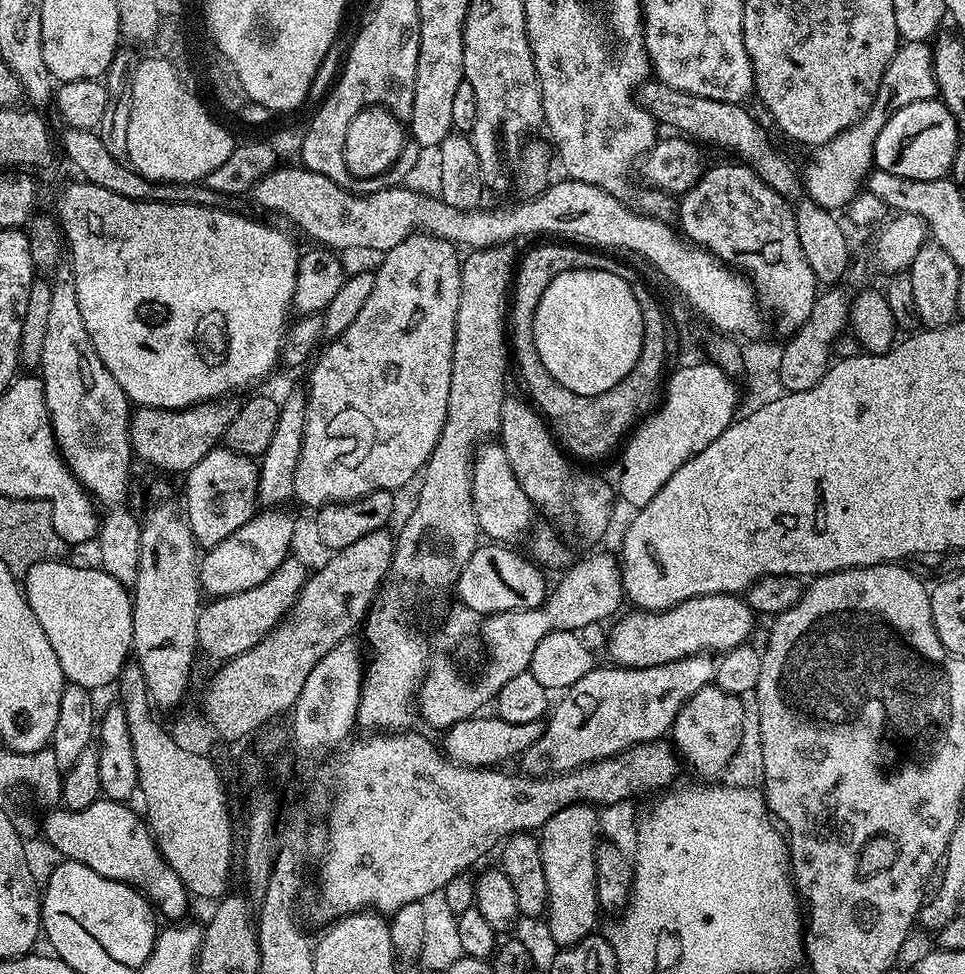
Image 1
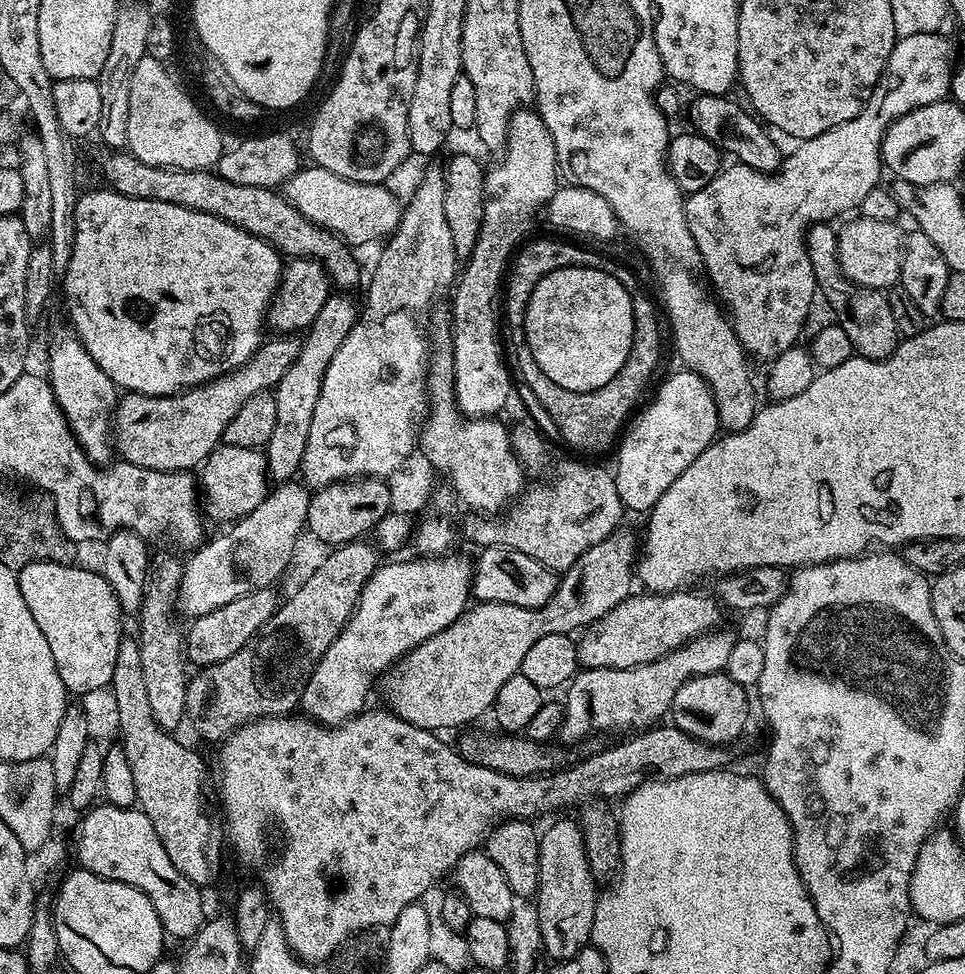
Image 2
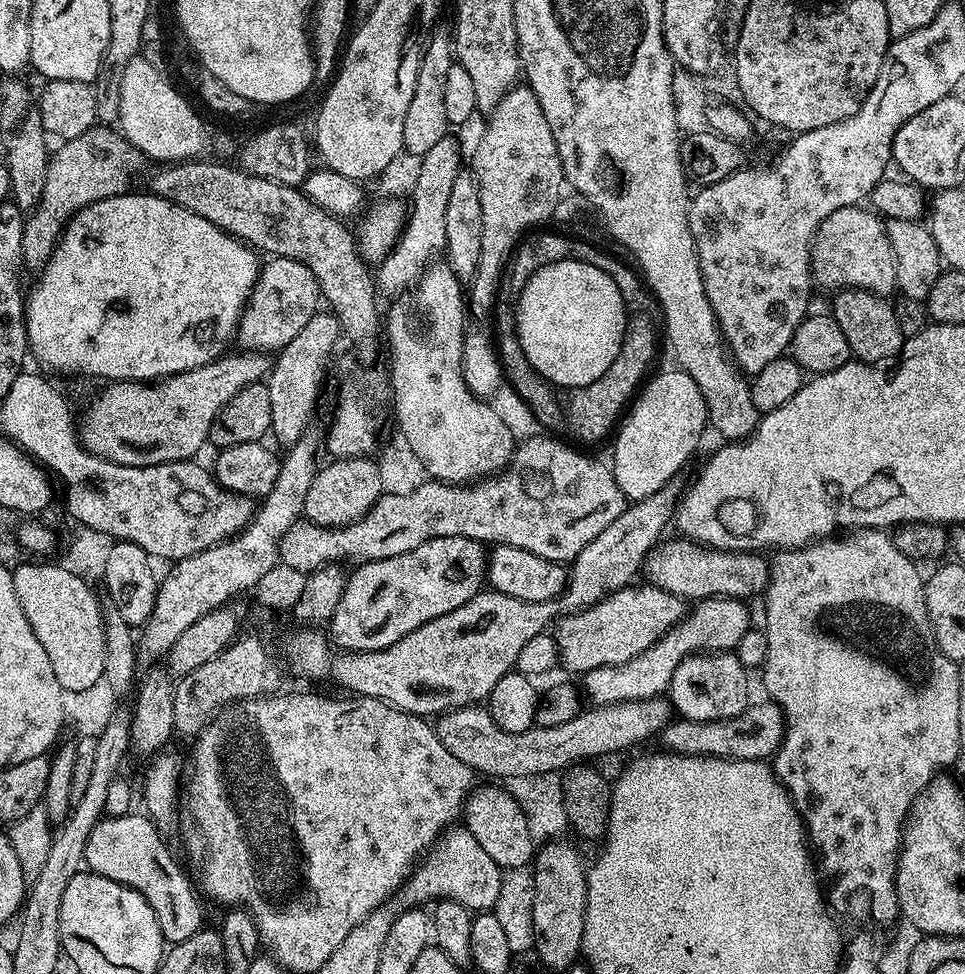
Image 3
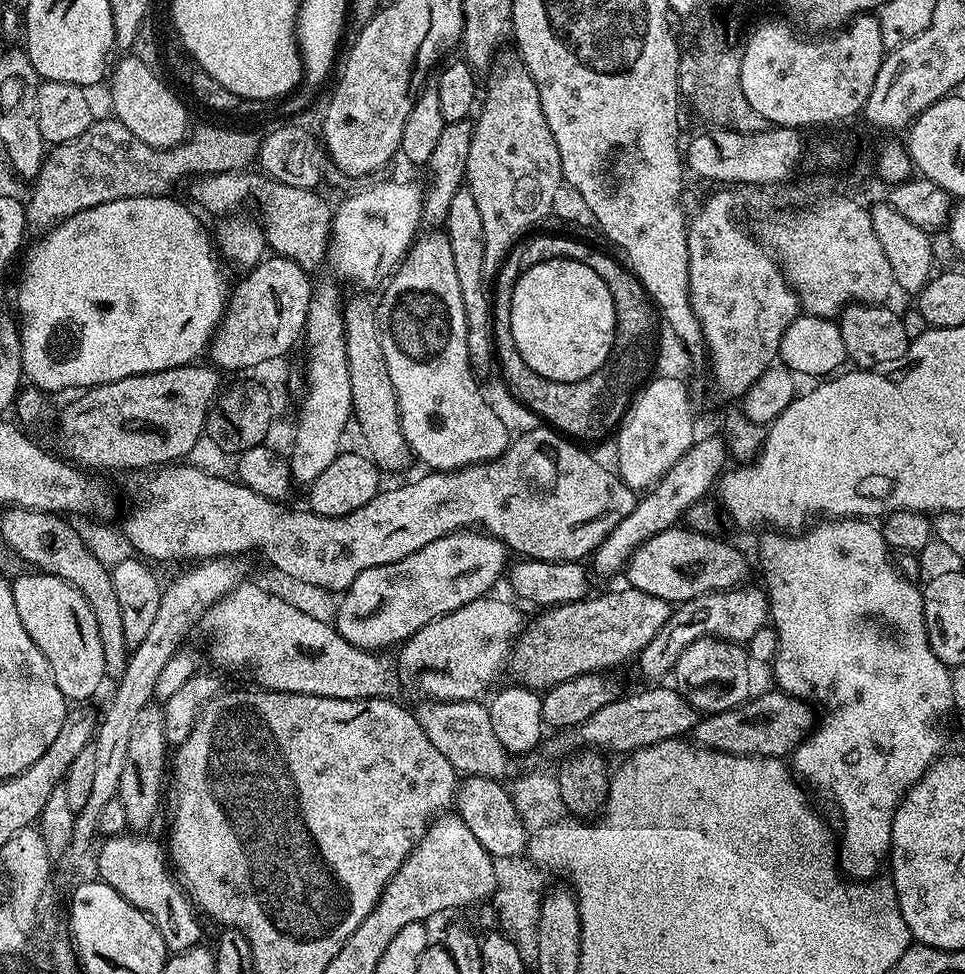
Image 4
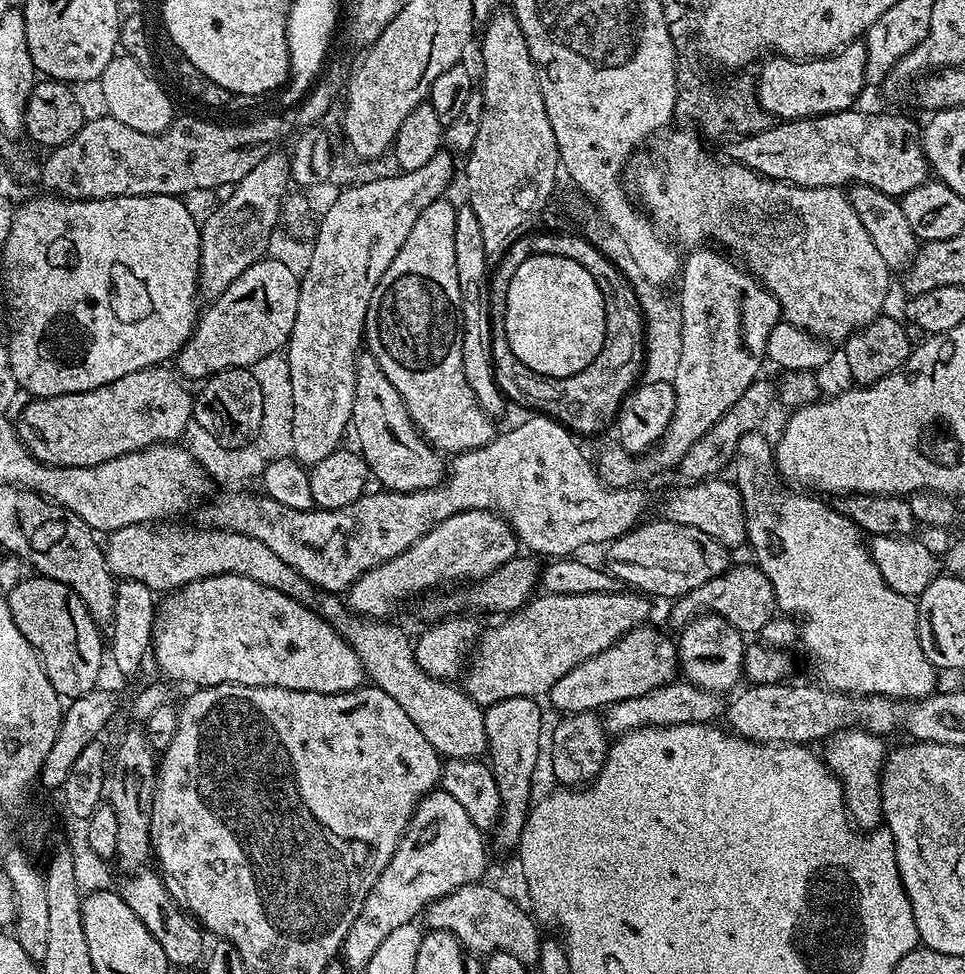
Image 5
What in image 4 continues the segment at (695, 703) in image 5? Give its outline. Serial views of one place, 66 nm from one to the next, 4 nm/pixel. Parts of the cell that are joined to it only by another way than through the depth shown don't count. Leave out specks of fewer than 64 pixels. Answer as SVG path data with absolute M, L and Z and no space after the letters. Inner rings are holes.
M648 686L645 692L636 692L633 696L617 695L602 710L594 710L584 724L567 729L563 734L556 734L552 748L556 752L567 753L569 750L580 750L587 746L601 753L620 752L631 754L638 748L645 748L663 740L684 738L691 733L692 727L702 718L696 707L684 697L684 693L664 686Z

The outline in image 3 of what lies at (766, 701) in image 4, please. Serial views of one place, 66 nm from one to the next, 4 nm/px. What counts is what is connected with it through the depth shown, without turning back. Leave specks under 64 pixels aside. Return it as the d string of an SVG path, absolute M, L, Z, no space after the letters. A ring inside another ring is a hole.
M753 703L733 720L694 722L679 719L660 733L659 743L664 743L669 753L678 756L713 756L719 760L762 760L775 757L784 741L784 712L776 704Z

